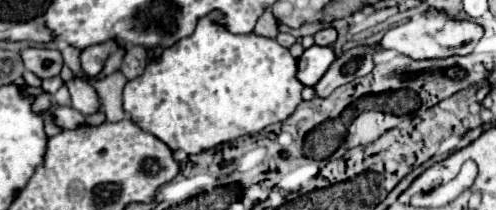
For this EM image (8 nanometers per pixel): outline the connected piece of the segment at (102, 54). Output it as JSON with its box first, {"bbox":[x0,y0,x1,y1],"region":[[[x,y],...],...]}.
{"bbox":[81,40,115,76],"region":[[[109,40],[109,44],[93,44],[93,48],[83,48],[81,50],[81,68],[83,68],[83,72],[87,76],[99,74],[113,48],[115,48],[115,44],[111,40]]]}

